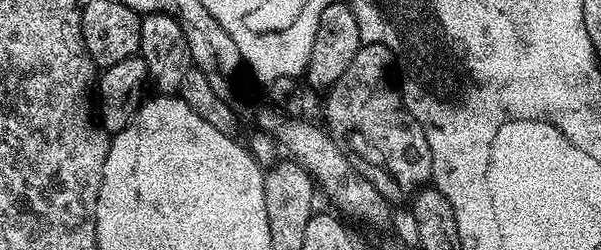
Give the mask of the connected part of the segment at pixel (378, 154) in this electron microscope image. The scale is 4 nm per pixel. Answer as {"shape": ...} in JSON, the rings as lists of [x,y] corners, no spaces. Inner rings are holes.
{"shape":[[[385,44],[360,45],[357,56],[353,56],[353,64],[349,64],[341,80],[326,91],[325,126],[331,137],[342,143],[356,159],[364,158],[369,165],[388,170],[401,189],[415,192],[431,182],[429,140],[425,140],[421,124],[417,124],[404,106],[402,93],[391,87],[391,78],[387,75],[391,62],[393,66],[393,55]]]}

